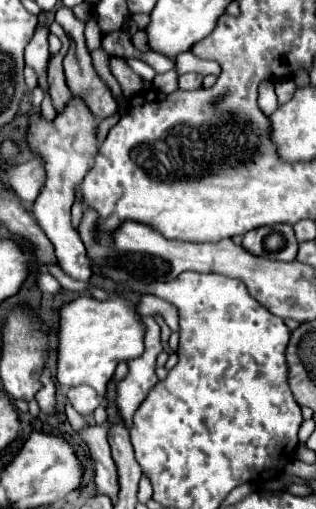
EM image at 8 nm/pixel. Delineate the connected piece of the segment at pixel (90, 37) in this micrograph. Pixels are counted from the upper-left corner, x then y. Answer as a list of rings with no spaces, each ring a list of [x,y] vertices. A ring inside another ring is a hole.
[[[89,21],[85,27],[85,39],[87,39],[87,47],[89,51],[101,47],[101,29],[97,25],[97,21]]]

